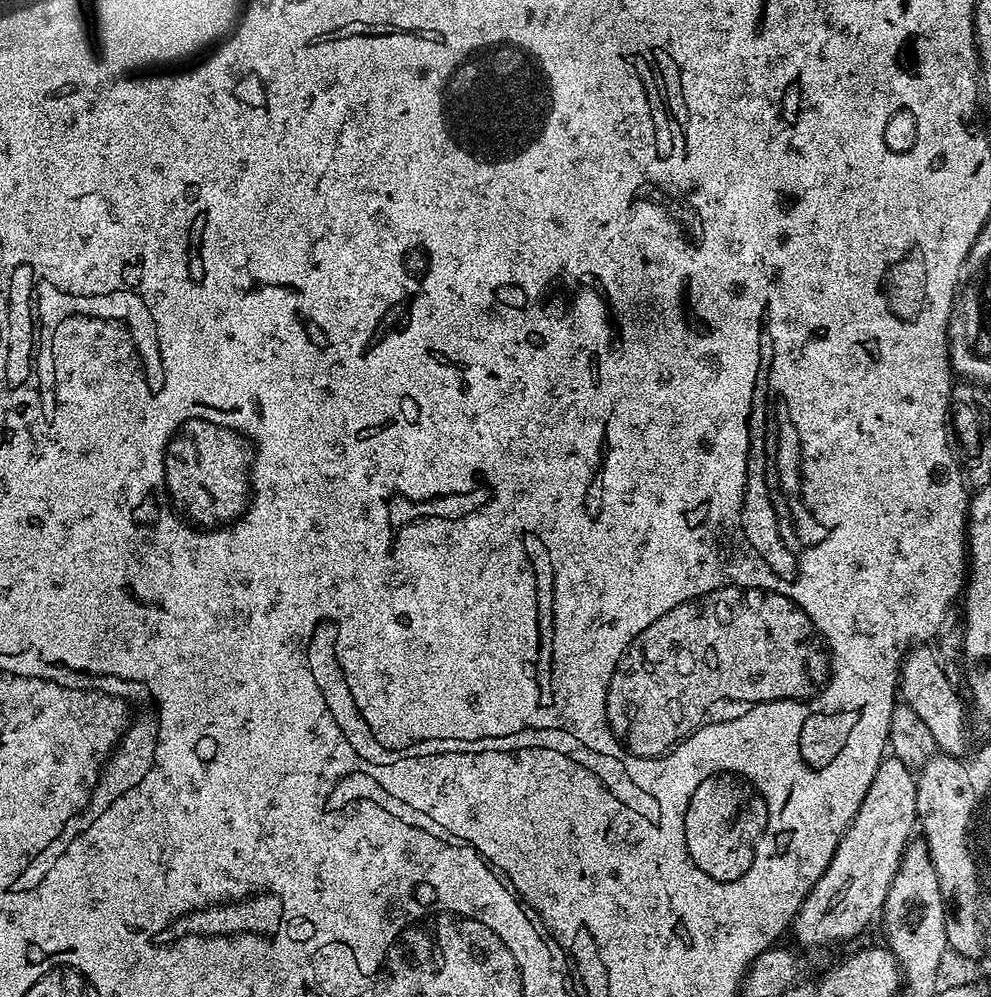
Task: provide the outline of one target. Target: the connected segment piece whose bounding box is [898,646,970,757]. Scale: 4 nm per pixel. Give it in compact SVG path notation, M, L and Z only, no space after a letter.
M916 646L900 662L898 692L920 723L934 738L937 749L945 756L963 757L970 752L970 729L965 723L966 704L948 681L948 672L928 646Z

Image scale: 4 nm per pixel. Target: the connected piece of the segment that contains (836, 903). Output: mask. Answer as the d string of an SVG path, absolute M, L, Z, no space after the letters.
M893 756L885 757L884 761L879 764L878 773L875 774L869 790L863 796L858 814L848 825L846 834L840 837L830 866L808 892L802 906L799 907L798 914L795 915L790 934L800 945L806 948L818 948L834 942L850 940L875 917L876 919L879 917L883 911L886 894L889 893L890 882L897 873L904 850L913 835L918 820L916 812L917 786L913 771L900 759Z

